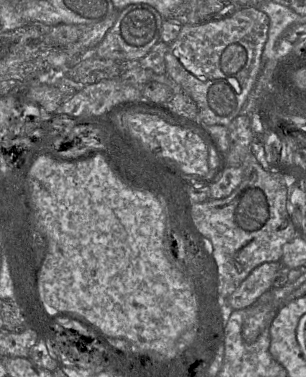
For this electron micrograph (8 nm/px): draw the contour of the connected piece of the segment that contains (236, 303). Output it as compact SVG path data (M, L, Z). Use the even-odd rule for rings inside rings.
M282 261L263 263L256 267L229 297L232 310L245 310L254 305L280 275L287 275L290 269Z

